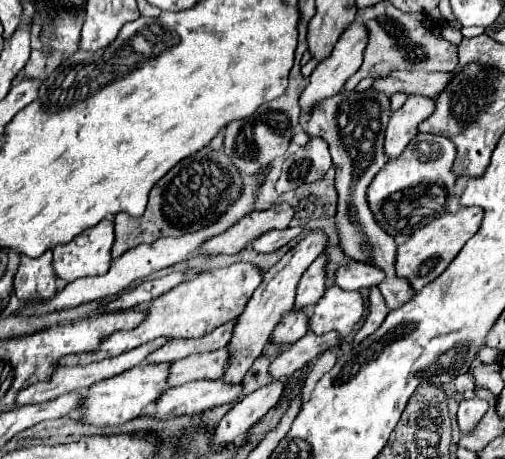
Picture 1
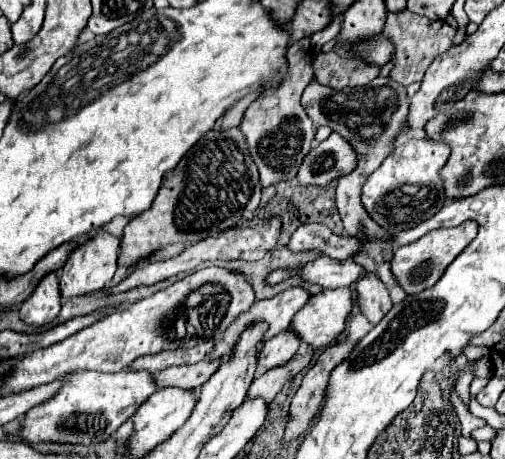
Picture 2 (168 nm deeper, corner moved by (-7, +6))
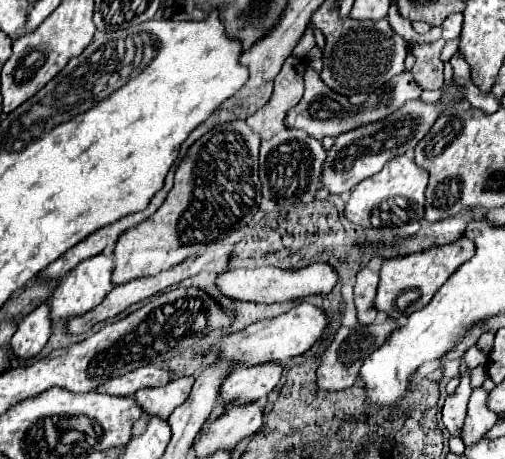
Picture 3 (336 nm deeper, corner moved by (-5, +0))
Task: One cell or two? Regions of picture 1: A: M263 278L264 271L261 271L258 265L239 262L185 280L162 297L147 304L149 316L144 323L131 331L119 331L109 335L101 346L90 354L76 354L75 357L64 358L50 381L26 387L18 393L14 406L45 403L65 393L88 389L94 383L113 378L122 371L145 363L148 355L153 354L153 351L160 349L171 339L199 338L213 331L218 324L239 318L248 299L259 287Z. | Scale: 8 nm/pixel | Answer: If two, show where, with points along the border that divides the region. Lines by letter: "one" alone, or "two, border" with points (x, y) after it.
A: two, border (170, 339), (158, 337), (100, 360), (61, 365)

